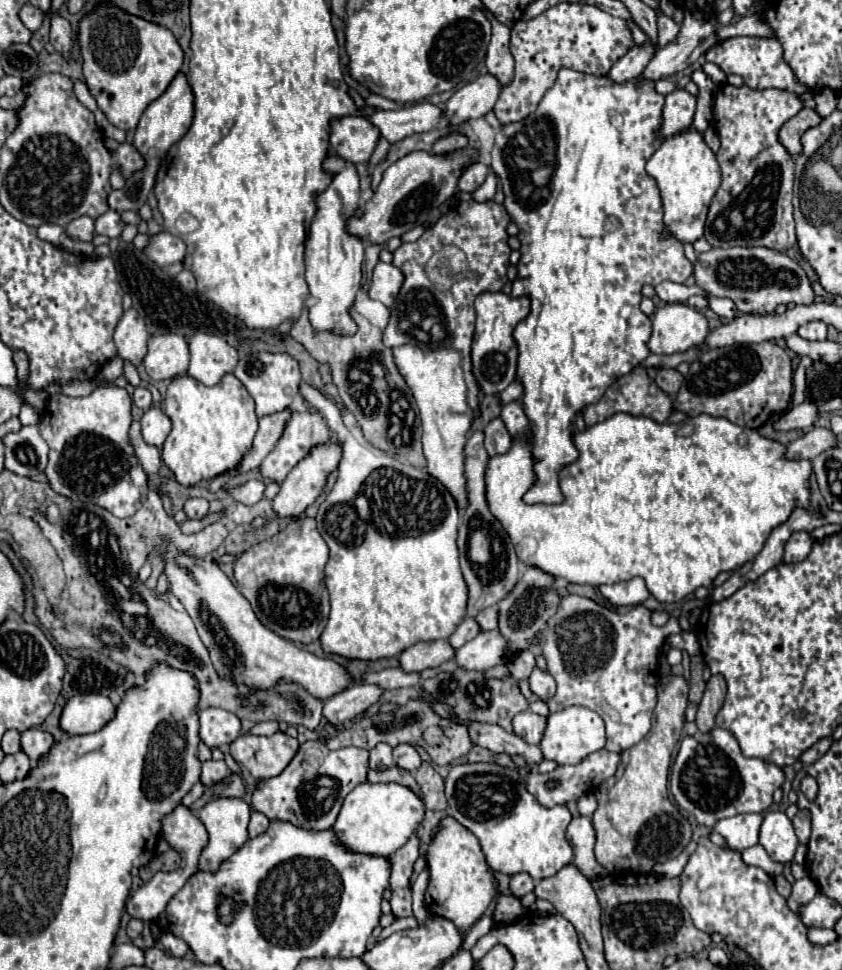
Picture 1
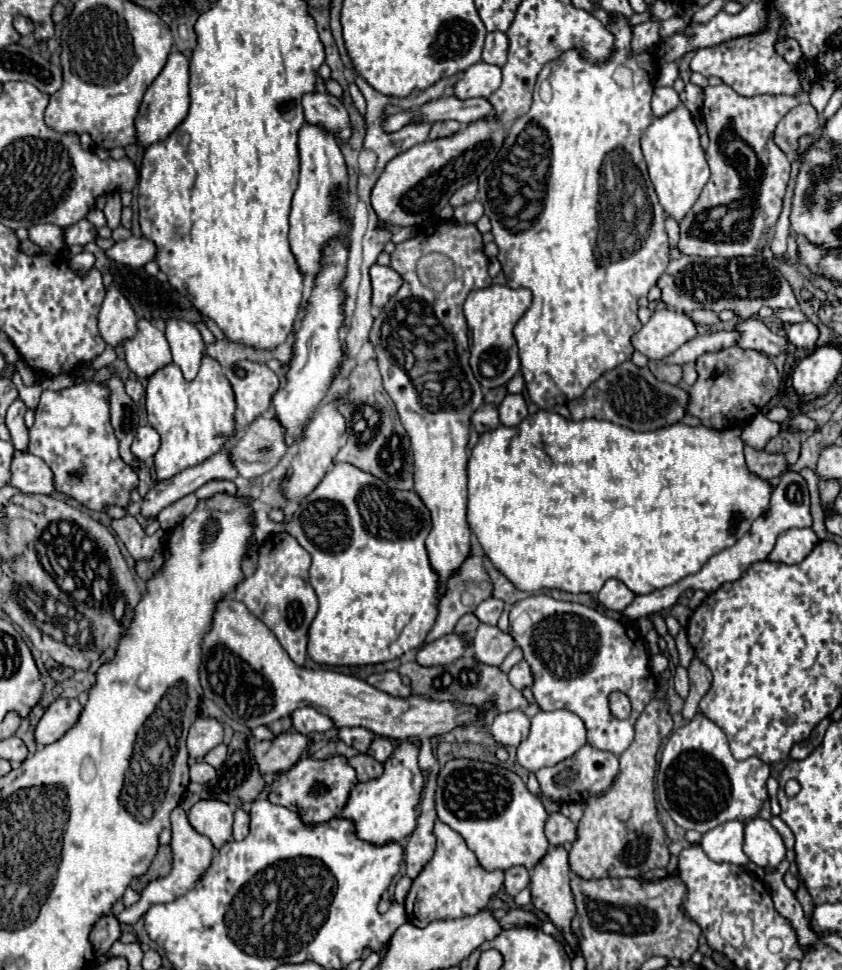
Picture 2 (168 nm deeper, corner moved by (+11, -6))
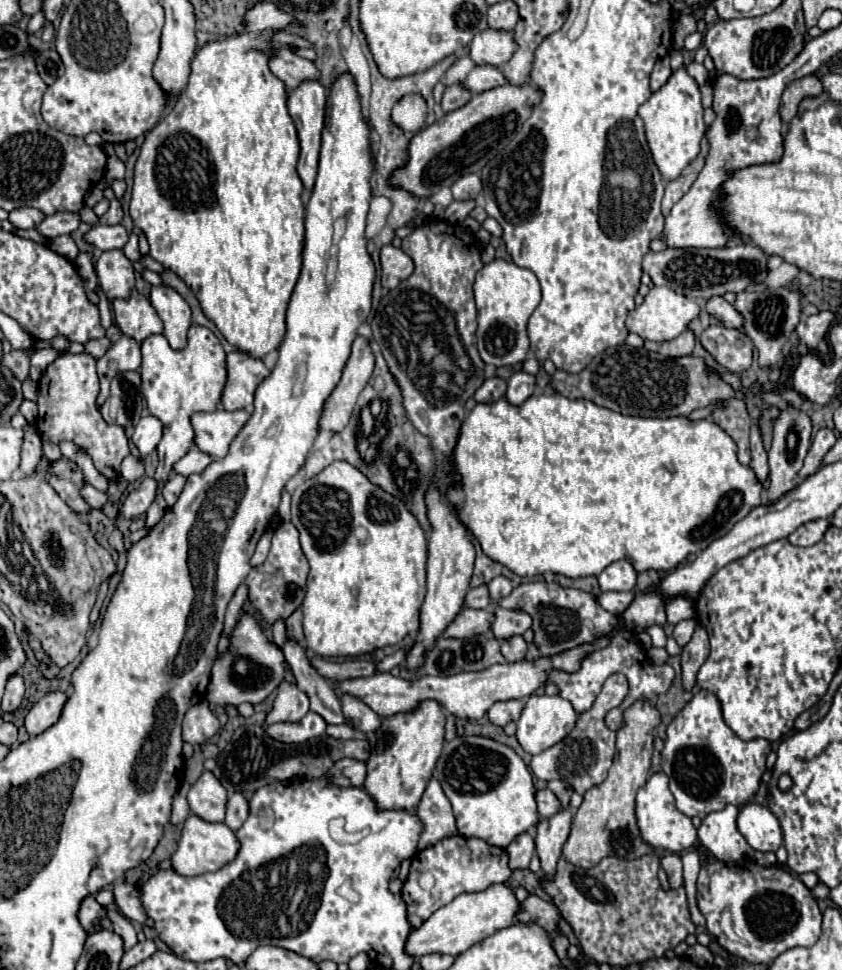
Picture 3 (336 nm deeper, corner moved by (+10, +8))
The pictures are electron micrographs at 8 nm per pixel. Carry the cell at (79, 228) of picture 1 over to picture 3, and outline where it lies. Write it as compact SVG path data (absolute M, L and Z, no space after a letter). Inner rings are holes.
M15 209L9 213L9 221L17 227L17 229L33 229L37 227L41 221L45 219L45 215L39 209Z

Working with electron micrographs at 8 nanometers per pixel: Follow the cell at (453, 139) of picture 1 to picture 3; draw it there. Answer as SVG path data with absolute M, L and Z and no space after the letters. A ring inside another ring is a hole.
M461 85L447 87L443 93L443 99L441 99L441 109L443 109L443 113L461 109L469 99L471 99L471 93L467 89L463 89Z

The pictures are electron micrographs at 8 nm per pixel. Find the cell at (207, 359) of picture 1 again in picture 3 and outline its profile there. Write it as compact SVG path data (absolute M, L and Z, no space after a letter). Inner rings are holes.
M159 285L151 289L151 305L161 317L169 345L173 349L185 349L187 331L193 325L191 321L191 307L187 301L169 285Z

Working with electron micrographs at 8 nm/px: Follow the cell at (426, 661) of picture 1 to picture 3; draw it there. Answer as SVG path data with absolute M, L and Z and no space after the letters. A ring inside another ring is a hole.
M461 609L457 617L449 623L449 627L443 631L443 637L453 639L469 639L479 633L487 633L491 629L493 613L483 609Z

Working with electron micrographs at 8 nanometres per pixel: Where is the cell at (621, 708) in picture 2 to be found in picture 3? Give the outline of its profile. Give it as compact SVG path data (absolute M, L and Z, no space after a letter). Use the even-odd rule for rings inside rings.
M615 675L609 677L603 685L601 695L597 696L593 709L579 715L575 729L561 743L541 751L539 755L535 755L531 759L529 767L531 767L533 775L543 781L561 779L581 795L587 789L591 789L593 785L599 785L607 777L607 771L615 757L615 733L611 729L607 729L603 717L609 709L619 707L623 703L623 699L627 697L627 693L629 693L627 681L621 681L621 677L615 677Z

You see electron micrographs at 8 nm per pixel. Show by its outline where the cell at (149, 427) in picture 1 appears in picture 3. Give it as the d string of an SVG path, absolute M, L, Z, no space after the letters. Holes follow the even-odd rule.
M147 415L147 417L141 417L141 421L135 425L131 441L135 443L135 447L139 449L141 455L147 455L147 453L155 451L157 443L161 441L161 435L163 435L161 421L153 415Z

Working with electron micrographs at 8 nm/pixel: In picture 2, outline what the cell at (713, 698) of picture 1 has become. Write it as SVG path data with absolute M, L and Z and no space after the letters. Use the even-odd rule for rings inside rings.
M692 657L690 667L688 667L688 677L690 677L690 693L688 693L684 709L682 709L682 715L686 721L690 721L696 715L698 703L706 695L710 683L712 683L712 673L698 657Z

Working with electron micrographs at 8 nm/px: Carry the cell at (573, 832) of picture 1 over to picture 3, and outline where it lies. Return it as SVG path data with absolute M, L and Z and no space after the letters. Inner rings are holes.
M543 789L537 791L537 807L543 817L551 817L561 811L561 801L557 801L557 795L551 789Z

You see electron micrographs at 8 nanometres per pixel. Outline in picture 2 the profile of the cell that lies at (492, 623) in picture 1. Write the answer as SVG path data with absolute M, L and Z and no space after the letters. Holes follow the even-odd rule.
M490 597L486 601L480 603L480 607L476 607L476 615L482 623L488 623L488 625L496 625L498 623L498 617L502 615L502 611L506 609L506 603L502 599L496 599L496 597Z

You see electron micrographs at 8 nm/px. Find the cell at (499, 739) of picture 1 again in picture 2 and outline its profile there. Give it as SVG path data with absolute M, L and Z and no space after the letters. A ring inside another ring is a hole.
M386 671L386 673L378 673L378 675L370 675L370 677L366 677L366 681L370 685L374 685L376 689L386 691L386 693L396 695L396 697L408 697L408 695L412 695L410 687L402 685L398 671Z

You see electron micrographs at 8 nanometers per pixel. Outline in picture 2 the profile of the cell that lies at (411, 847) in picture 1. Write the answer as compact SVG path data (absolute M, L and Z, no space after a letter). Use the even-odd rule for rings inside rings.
M402 876L396 884L395 893L394 893L394 900L397 903L403 904L405 899L408 895L408 892L411 888L412 880L405 876Z

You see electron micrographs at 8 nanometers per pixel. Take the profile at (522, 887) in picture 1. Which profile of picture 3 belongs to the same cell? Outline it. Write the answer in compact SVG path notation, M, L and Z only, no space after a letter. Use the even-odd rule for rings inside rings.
M531 833L519 835L519 837L507 847L507 853L509 853L509 867L511 867L513 871L515 871L515 869L527 869L531 857L533 857L533 853L535 853L533 835L531 835Z

